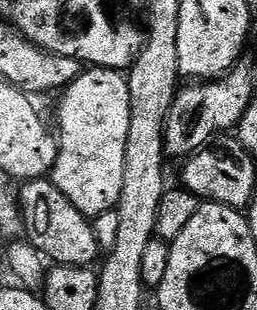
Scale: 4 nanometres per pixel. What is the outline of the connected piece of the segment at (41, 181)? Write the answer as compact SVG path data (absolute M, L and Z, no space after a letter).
M32 178L21 183L18 200L22 204L25 237L51 263L60 266L93 267L100 251L91 219L77 211L60 188L46 178Z

